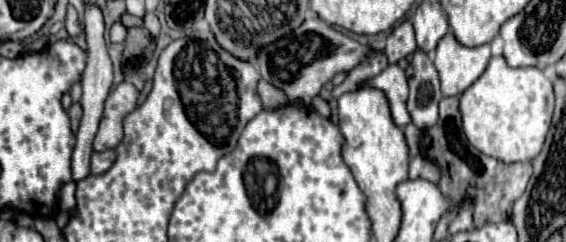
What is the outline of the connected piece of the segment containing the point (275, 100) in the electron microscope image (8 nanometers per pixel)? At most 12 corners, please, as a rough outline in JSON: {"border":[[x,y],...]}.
{"border":[[258,82],[258,96],[264,110],[286,104],[282,90]]}

